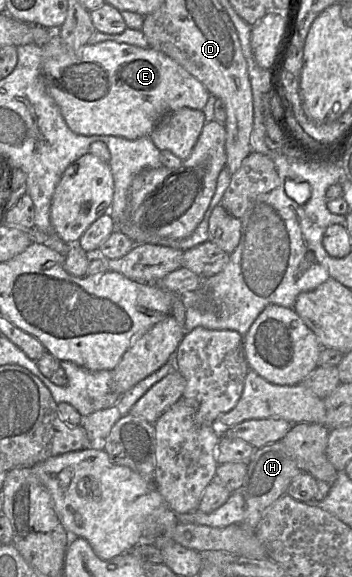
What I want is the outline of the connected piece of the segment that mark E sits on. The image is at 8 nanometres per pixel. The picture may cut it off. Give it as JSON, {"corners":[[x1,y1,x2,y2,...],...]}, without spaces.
{"corners":[[57,31,40,47,46,91,76,134,136,140,149,136,167,113,184,107,203,110,210,95,181,65,152,47,103,41,74,51,63,43]]}

